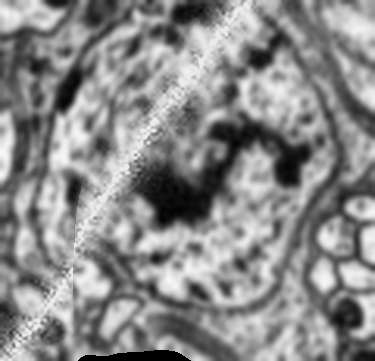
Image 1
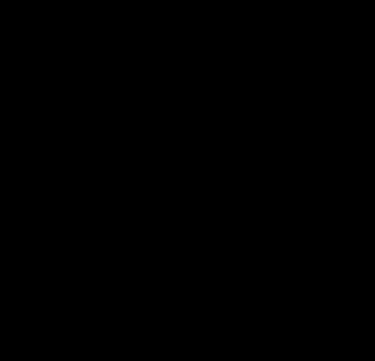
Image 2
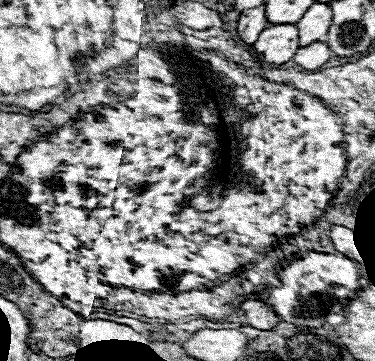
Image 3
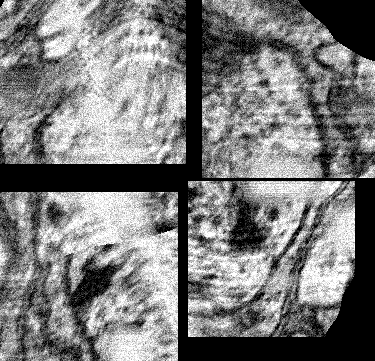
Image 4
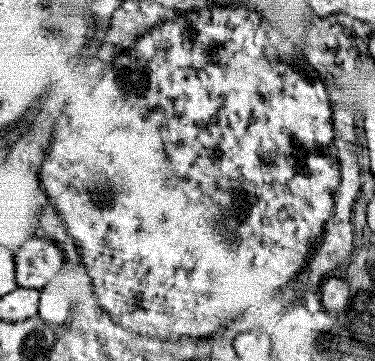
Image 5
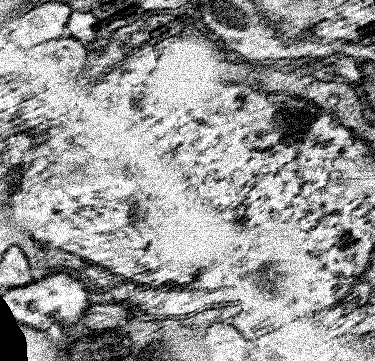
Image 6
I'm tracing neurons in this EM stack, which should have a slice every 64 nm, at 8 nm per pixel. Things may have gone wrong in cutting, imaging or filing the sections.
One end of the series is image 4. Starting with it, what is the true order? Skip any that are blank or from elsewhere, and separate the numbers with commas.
4, 6, 5, 1, 3

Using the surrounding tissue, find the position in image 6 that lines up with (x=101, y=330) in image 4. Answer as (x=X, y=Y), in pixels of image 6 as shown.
(x=344, y=147)

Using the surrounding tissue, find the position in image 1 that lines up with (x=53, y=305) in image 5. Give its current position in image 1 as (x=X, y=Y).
(x=330, y=279)

